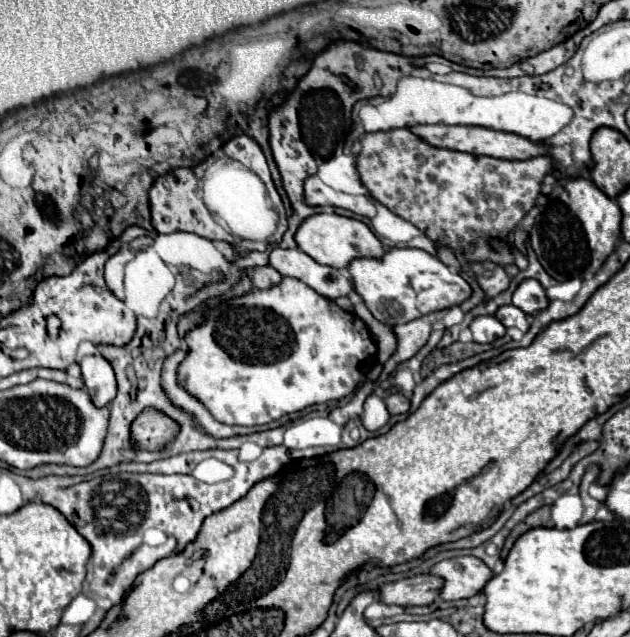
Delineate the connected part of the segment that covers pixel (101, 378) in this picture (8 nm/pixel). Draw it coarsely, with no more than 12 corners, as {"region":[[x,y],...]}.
{"region":[[100,355],[84,357],[84,387],[96,407],[116,397],[116,377]]}

